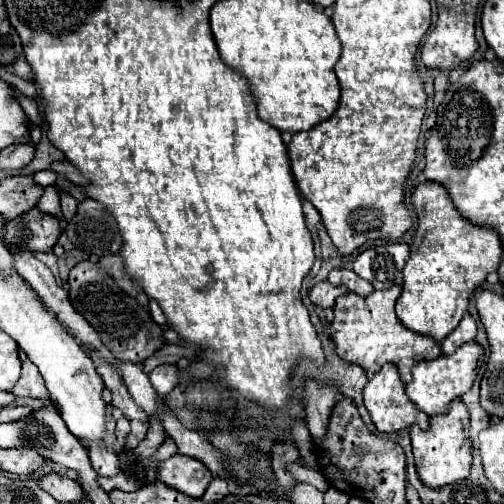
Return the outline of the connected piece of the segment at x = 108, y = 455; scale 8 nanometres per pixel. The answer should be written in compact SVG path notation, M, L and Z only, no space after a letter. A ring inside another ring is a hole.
M96 443L88 449L90 453L90 461L92 467L98 475L102 477L114 477L120 473L120 465L118 465L118 455L104 443Z

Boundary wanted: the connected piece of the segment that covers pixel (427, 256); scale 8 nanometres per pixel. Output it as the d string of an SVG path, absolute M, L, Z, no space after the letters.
M420 183L412 193L412 205L416 209L418 229L410 247L410 259L402 269L404 285L396 301L396 315L406 329L442 341L464 317L474 289L482 287L486 275L498 269L502 245L496 231L462 219L446 189L438 183Z

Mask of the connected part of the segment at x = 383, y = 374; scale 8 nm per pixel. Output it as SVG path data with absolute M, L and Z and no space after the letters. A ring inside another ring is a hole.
M386 363L370 381L368 385L364 387L364 405L376 425L378 431L384 431L384 433L394 433L394 431L400 431L400 429L408 429L410 425L418 425L420 429L428 429L428 421L430 417L422 411L418 411L412 401L406 397L404 393L404 385L398 377L398 369L392 365L392 363Z

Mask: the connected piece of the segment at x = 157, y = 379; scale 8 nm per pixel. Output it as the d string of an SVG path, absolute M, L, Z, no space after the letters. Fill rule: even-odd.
M160 365L160 367L156 367L148 377L150 377L154 389L158 391L158 395L160 395L162 399L168 399L170 391L172 391L172 389L176 387L176 383L178 383L178 369L176 369L176 365Z

